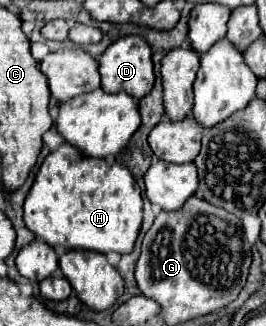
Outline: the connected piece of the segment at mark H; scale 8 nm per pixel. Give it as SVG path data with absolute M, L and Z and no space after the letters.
M64 142L54 152L50 152L38 174L36 180L24 200L24 220L26 226L38 234L46 244L62 244L66 248L86 248L94 252L118 252L128 254L138 238L140 224L142 224L142 198L132 172L122 166L120 162L108 162L104 158L90 158L84 156L78 148Z

